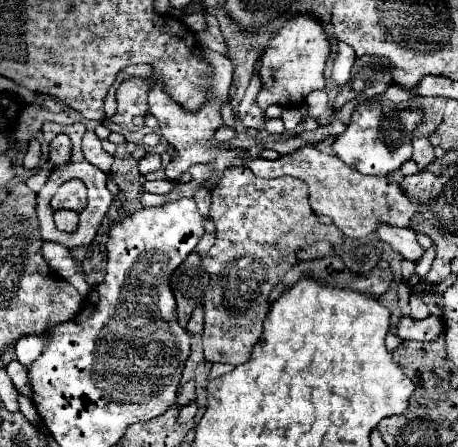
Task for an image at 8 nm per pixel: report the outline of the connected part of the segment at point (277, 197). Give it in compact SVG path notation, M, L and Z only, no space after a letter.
M230 167L210 193L210 219L216 225L216 243L202 259L202 267L210 277L204 295L204 359L242 365L250 359L252 347L262 335L262 321L270 309L268 293L298 261L294 253L314 241L342 243L342 233L338 227L318 221L308 205L308 187L300 179L258 179L246 167Z

